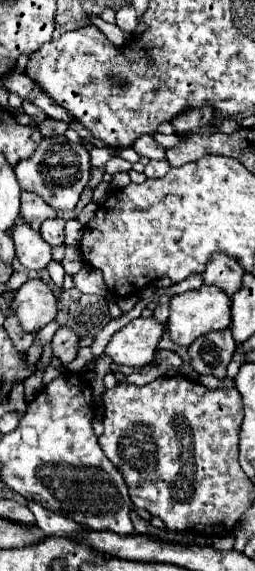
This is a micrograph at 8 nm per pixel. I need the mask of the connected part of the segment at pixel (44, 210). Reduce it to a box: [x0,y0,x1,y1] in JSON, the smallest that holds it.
[20,191,56,229]

